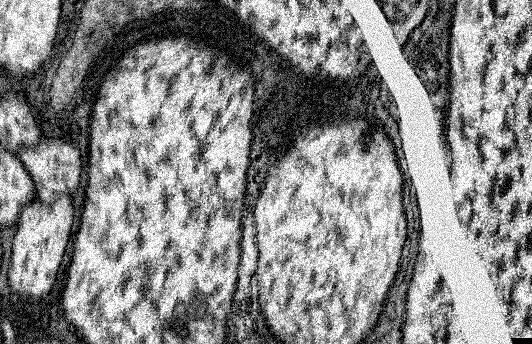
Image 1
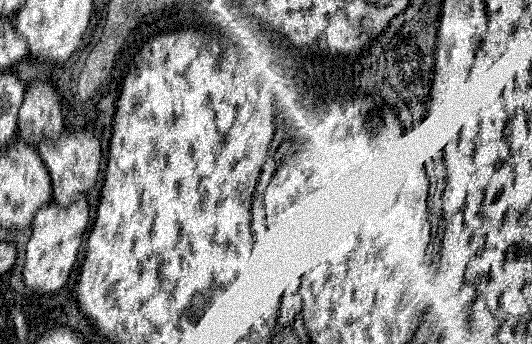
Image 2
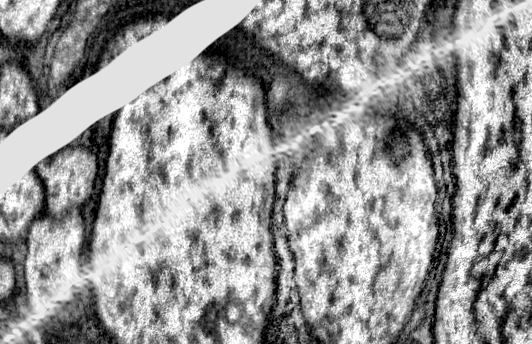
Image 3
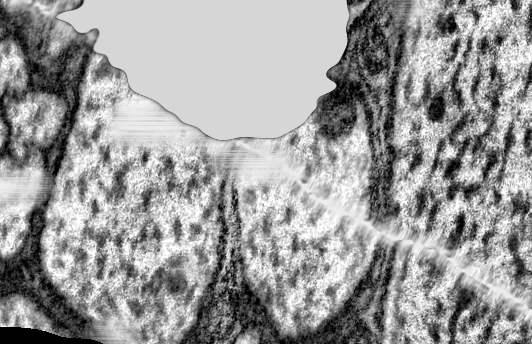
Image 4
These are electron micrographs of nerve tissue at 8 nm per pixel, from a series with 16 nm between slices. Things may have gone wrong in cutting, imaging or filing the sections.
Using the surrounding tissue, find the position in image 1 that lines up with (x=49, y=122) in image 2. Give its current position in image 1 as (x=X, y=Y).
(x=24, y=129)

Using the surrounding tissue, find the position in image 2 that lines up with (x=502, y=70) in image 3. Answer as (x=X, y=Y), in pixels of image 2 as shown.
(x=482, y=50)

